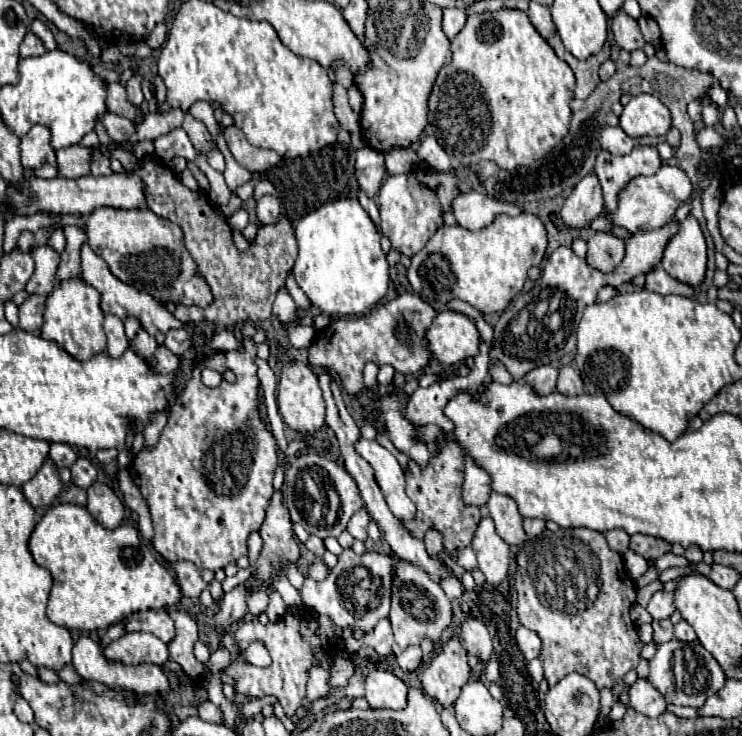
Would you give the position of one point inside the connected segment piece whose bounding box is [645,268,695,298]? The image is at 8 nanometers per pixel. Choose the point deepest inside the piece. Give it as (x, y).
(659, 281)

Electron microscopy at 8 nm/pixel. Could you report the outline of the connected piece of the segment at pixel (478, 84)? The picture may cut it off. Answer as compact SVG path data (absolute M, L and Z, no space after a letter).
M497 10L497 12L483 12L483 14L471 14L467 18L465 28L451 40L451 52L453 52L453 62L449 66L445 66L439 76L437 82L433 86L431 98L429 98L429 126L433 128L433 136L437 138L437 142L443 146L443 150L451 156L451 160L455 164L461 166L471 166L479 160L493 160L497 162L503 170L515 170L519 166L529 166L535 160L543 158L549 150L553 150L569 132L569 120L571 120L571 108L569 102L573 98L573 88L575 88L575 76L573 70L569 68L569 64L565 60L561 60L555 50L541 38L541 34L535 30L535 26L531 24L529 16L521 10Z

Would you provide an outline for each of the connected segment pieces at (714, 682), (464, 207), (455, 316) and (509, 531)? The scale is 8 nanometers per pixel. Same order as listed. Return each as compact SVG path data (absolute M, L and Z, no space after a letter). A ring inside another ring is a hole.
M677 638L663 642L657 646L657 654L651 660L649 666L649 676L647 680L665 696L667 702L677 704L677 706L703 706L705 700L713 694L717 694L723 686L725 686L725 672L721 670L721 666L717 664L717 660L701 646L699 640L695 642L681 642ZM675 658L683 660L683 668L685 668L685 676L675 676Z
M475 190L467 192L467 194L459 194L453 200L453 214L455 214L459 226L473 230L473 232L489 226L493 222L493 218L497 218L497 214L517 216L519 212L521 210L515 204L497 202L495 198L489 198Z
M453 310L439 312L425 332L425 338L433 360L443 366L457 366L479 352L479 330L465 314Z
M493 492L487 502L487 512L495 522L497 534L507 544L521 544L525 542L525 530L523 530L523 516L517 510L517 504L513 498L505 494Z

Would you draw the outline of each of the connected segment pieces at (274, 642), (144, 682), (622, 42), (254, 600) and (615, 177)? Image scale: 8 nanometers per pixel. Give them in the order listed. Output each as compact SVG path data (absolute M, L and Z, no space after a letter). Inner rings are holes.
M289 610L275 624L263 626L263 624L259 624L257 618L253 618L253 620L245 620L243 624L239 624L237 634L221 636L221 644L227 646L233 656L233 664L225 672L235 678L237 694L251 696L251 698L275 696L279 700L279 704L283 706L285 714L291 718L295 714L295 710L301 706L301 700L305 698L305 684L309 678L309 670L313 666L313 660L311 660L313 650L317 650L321 646L327 648L327 640L319 638L313 632L313 628L315 628L315 620L307 618L307 610ZM253 640L265 642L267 650L271 652L273 664L269 668L257 668L257 666L249 664L245 658L237 656L237 646L241 648L241 652L245 652L249 642L253 642Z
M79 636L75 640L75 644L73 644L73 668L83 680L95 680L95 682L109 684L113 688L125 688L125 690L133 690L139 694L155 694L155 692L167 694L171 688L175 688L171 678L157 664L129 666L129 664L121 664L121 662L109 662L103 654L101 644L89 636Z
M623 8L617 10L617 14L611 18L611 30L613 30L617 46L627 52L633 52L633 50L639 50L645 46L637 20L631 18L629 14L625 14Z
M257 590L253 592L249 598L247 598L247 606L249 606L249 612L253 616L259 616L267 610L267 604L269 604L269 596L263 592L263 590Z
M635 144L633 152L627 156L613 156L609 152L599 152L595 162L595 174L603 186L605 210L615 210L619 190L635 176L651 176L661 168L657 148Z

